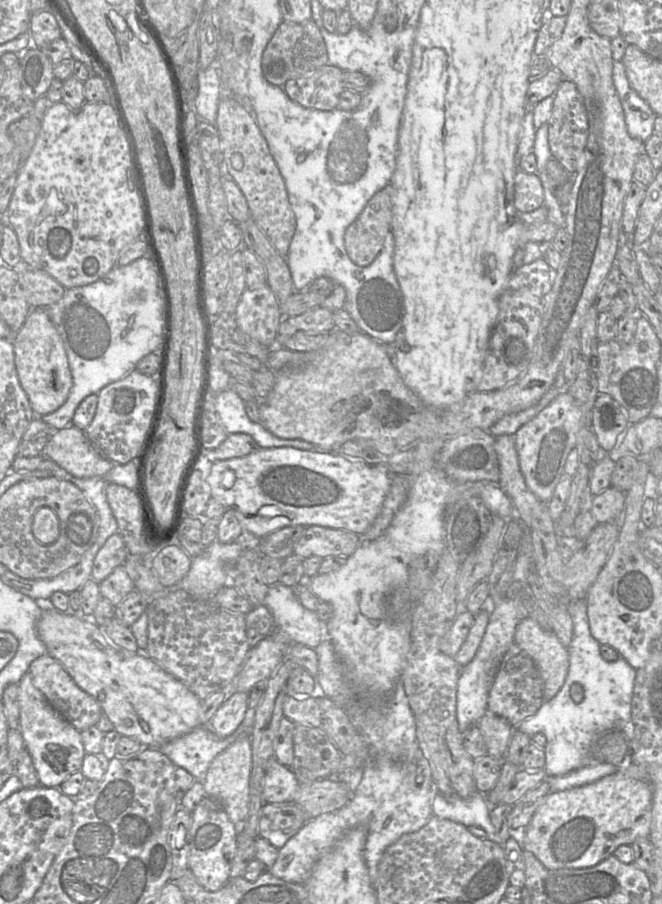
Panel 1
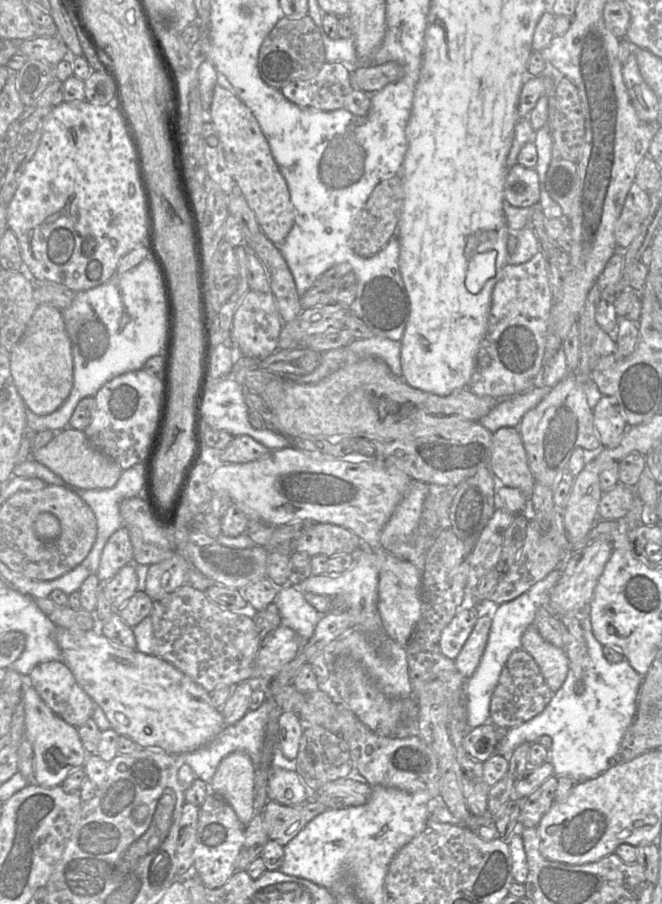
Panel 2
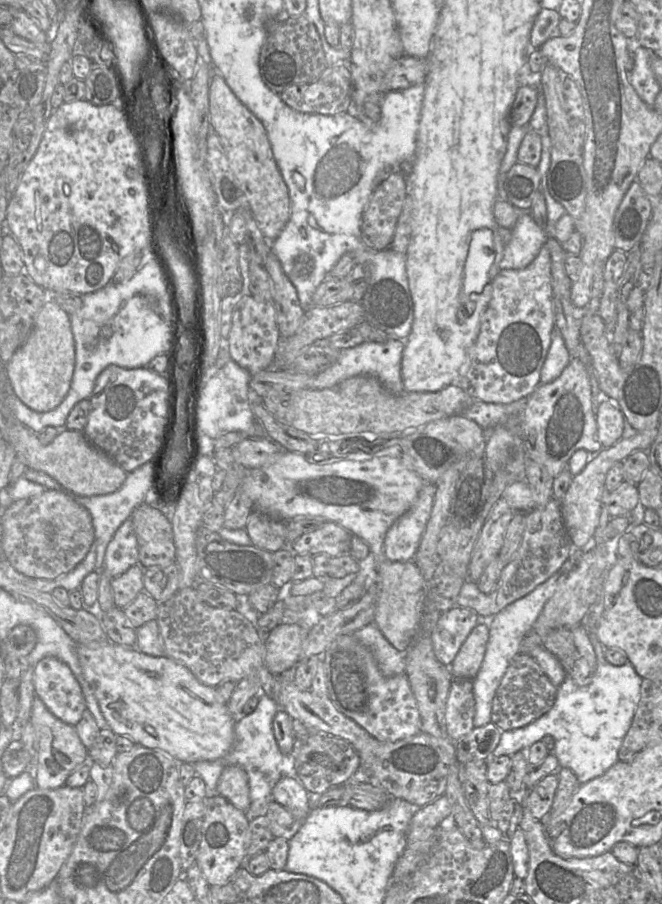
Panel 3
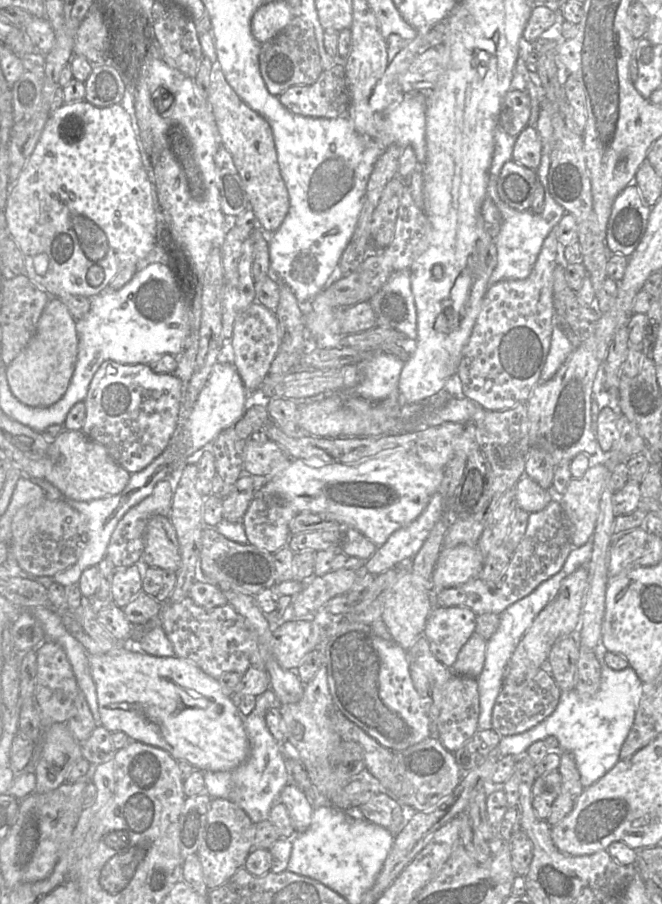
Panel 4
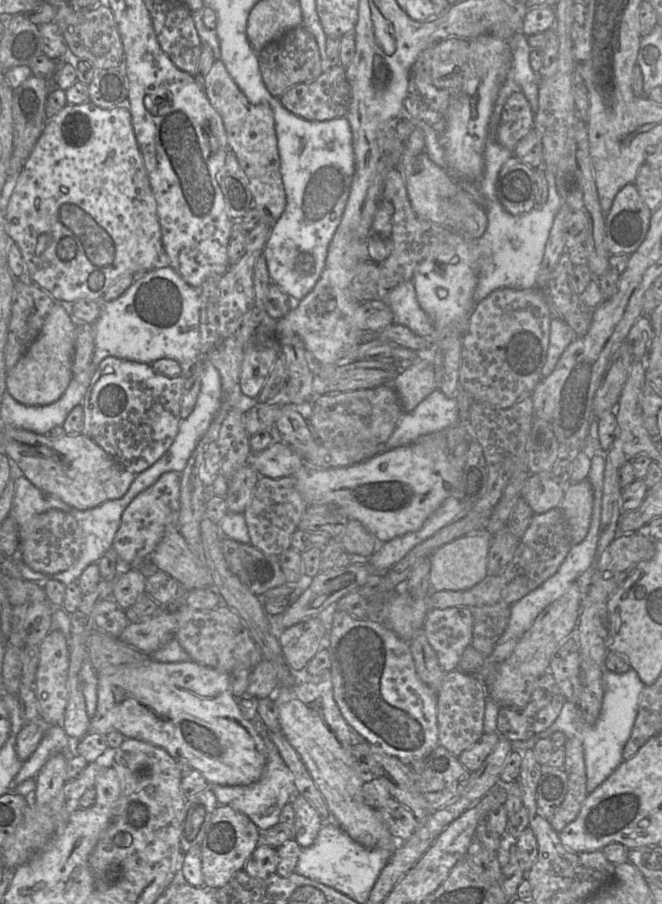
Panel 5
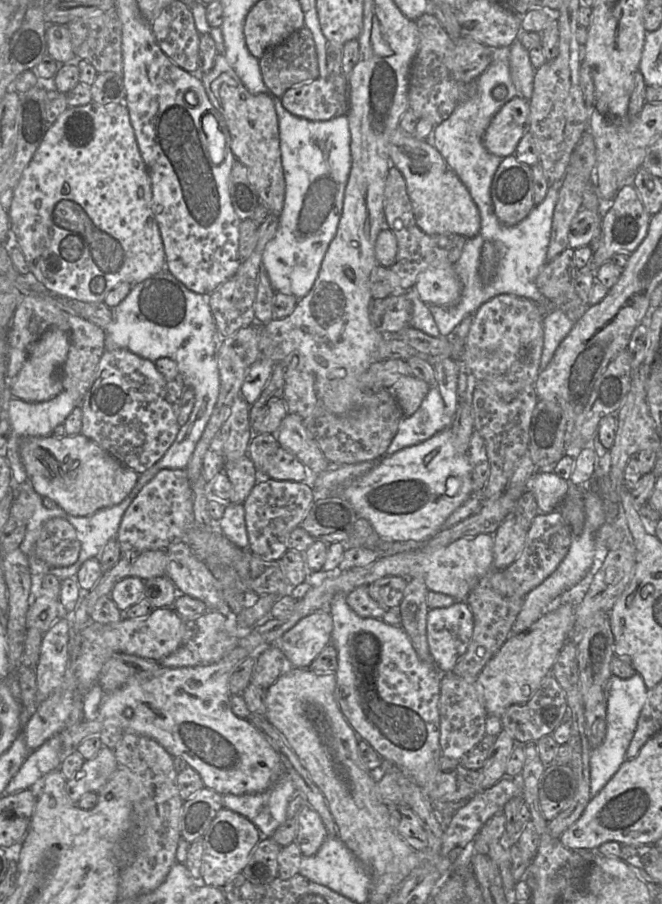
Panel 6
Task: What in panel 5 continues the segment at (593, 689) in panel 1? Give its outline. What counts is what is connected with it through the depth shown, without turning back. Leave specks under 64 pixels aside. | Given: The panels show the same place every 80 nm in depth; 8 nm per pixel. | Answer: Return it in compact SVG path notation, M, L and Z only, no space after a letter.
M606 660L603 668L603 701L600 715L594 724L587 724L582 718L581 711L579 707L566 700L562 706L560 714L556 720L543 732L529 738L525 741L513 741L513 750L525 751L526 749L533 748L535 742L539 738L550 737L556 731L560 731L569 737L576 737L582 741L584 748L584 758L586 767L586 778L587 778L587 792L590 793L595 790L623 761L623 749L631 735L632 728L638 713L638 707L640 702L640 697L645 685L641 681L638 673L633 669L629 669L625 673L614 673L606 667Z

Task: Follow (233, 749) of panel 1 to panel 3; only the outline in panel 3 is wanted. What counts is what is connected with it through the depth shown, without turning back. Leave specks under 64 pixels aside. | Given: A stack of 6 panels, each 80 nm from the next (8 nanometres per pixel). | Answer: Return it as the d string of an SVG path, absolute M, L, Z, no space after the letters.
M227 766L218 780L216 792L246 813L250 807L248 776L241 766Z

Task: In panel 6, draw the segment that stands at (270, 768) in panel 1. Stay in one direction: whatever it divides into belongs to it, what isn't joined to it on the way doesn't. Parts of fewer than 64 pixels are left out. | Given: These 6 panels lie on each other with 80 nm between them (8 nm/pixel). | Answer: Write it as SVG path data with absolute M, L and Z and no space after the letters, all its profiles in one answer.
M307 803L297 814L298 833L296 843L306 857L315 855L328 837L328 831L320 815Z

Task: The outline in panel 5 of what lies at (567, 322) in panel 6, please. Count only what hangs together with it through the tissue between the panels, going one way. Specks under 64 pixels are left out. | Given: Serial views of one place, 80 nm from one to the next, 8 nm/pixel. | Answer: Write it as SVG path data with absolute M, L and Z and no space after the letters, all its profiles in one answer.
M552 317L550 323L549 346L546 360L541 370L541 377L549 376L554 370L561 354L576 338L574 330L563 318Z

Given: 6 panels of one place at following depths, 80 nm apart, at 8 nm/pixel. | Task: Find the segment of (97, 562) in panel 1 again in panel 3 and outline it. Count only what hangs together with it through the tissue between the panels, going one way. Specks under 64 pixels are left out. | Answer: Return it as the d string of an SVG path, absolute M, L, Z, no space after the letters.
M131 518L117 529L105 551L102 570L112 578L139 563L138 541Z

